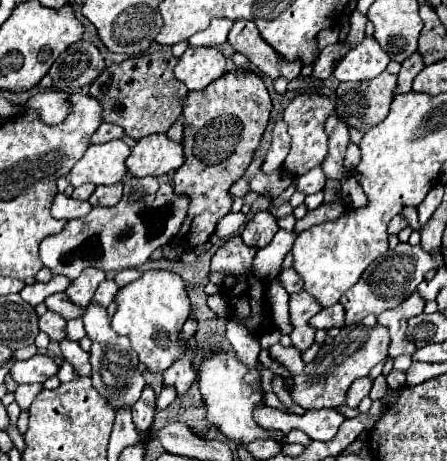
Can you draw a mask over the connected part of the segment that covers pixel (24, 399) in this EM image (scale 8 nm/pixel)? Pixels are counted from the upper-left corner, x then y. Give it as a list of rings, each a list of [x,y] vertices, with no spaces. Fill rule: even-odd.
[[[20,384],[20,386],[16,388],[16,402],[18,402],[18,406],[20,406],[22,410],[28,410],[30,404],[32,404],[32,400],[34,400],[42,390],[44,390],[42,384]]]

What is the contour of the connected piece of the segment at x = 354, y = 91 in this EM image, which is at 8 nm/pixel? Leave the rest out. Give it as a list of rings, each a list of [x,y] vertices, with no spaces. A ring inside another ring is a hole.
[[[388,72],[368,82],[340,82],[340,86],[336,88],[336,110],[334,112],[350,128],[356,128],[360,134],[366,134],[368,128],[380,124],[388,116],[394,96],[396,96],[396,76]]]

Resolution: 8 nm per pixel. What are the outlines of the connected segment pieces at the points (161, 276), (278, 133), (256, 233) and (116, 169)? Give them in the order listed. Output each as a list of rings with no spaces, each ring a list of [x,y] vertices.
[[[148,270],[138,280],[120,288],[114,296],[116,314],[112,318],[112,328],[130,338],[132,350],[138,354],[140,362],[152,372],[164,372],[174,360],[182,358],[186,346],[178,344],[184,322],[188,320],[190,298],[186,294],[184,280],[170,270]]]
[[[282,114],[277,116],[272,131],[272,144],[262,165],[265,174],[271,174],[272,171],[279,169],[290,150],[291,138],[287,132],[288,126],[282,117]]]
[[[258,212],[254,214],[254,218],[244,226],[242,232],[242,240],[248,246],[256,246],[256,248],[264,248],[266,244],[270,244],[270,240],[274,238],[274,234],[278,232],[278,220],[274,214],[268,212]]]
[[[112,140],[108,144],[94,144],[86,150],[86,154],[74,164],[74,168],[70,170],[70,182],[72,186],[82,186],[86,182],[92,182],[92,184],[116,184],[124,178],[124,174],[128,172],[126,170],[126,164],[124,160],[128,158],[130,154],[130,148],[124,140]]]

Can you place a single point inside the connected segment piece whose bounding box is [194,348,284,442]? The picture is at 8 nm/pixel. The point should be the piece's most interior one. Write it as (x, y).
(230, 401)

